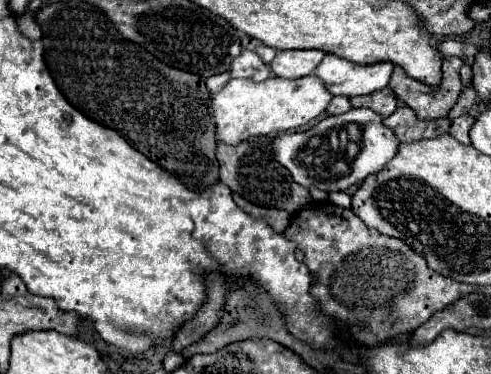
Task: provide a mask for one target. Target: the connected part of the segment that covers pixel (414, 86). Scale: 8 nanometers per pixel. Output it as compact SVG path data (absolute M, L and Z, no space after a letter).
M457 57L443 59L443 83L439 89L429 89L429 85L411 79L401 67L395 67L389 89L397 99L401 99L415 111L417 119L441 119L447 117L461 95L461 65L463 63Z

